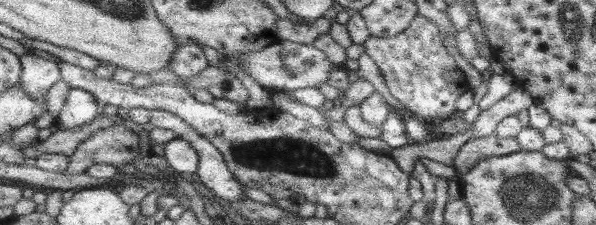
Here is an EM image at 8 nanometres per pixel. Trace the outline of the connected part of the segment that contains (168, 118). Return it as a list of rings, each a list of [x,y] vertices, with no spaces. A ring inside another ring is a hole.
[[[151,110],[150,121],[158,128],[174,129],[181,138],[189,140],[200,155],[200,170],[197,175],[208,191],[227,201],[245,200],[245,184],[232,172],[223,152],[203,134],[199,133],[192,125],[189,125],[182,117],[165,110]]]

